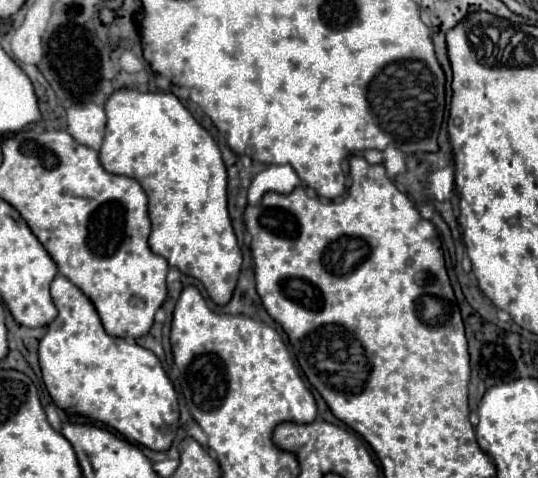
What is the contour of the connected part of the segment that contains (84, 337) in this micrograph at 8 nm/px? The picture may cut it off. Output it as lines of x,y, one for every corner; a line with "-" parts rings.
56,275
56,279
52,281
52,299
58,309
58,317
48,325
48,331
40,341
38,355
42,379
54,403
70,415
84,415
102,421
110,429
116,429
128,441
134,441
154,451
168,451
178,431
180,413
176,391
166,371
162,369
160,359
152,351
140,347
135,340
132,345
126,339
108,335
100,323
92,301
64,275

